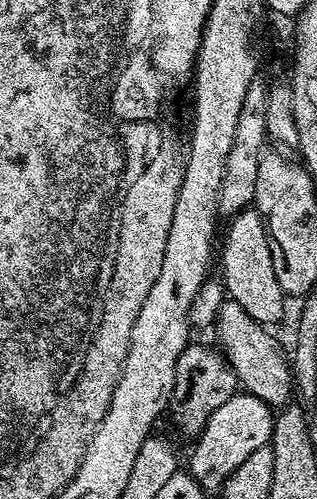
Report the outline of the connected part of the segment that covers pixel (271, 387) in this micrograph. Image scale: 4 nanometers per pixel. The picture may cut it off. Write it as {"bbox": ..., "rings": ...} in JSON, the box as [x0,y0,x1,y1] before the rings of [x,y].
{"bbox":[214,300,294,407],"rings":[[[225,300],[214,322],[216,337],[220,340],[218,342],[218,348],[228,361],[229,367],[236,373],[236,380],[242,386],[243,392],[253,393],[254,396],[262,399],[270,406],[283,407],[289,404],[290,398],[294,393],[292,369],[289,365],[288,358],[285,357],[283,347],[267,333],[265,326],[261,322],[256,322],[257,318],[249,313],[241,302],[239,305],[236,301],[239,300]]]}

